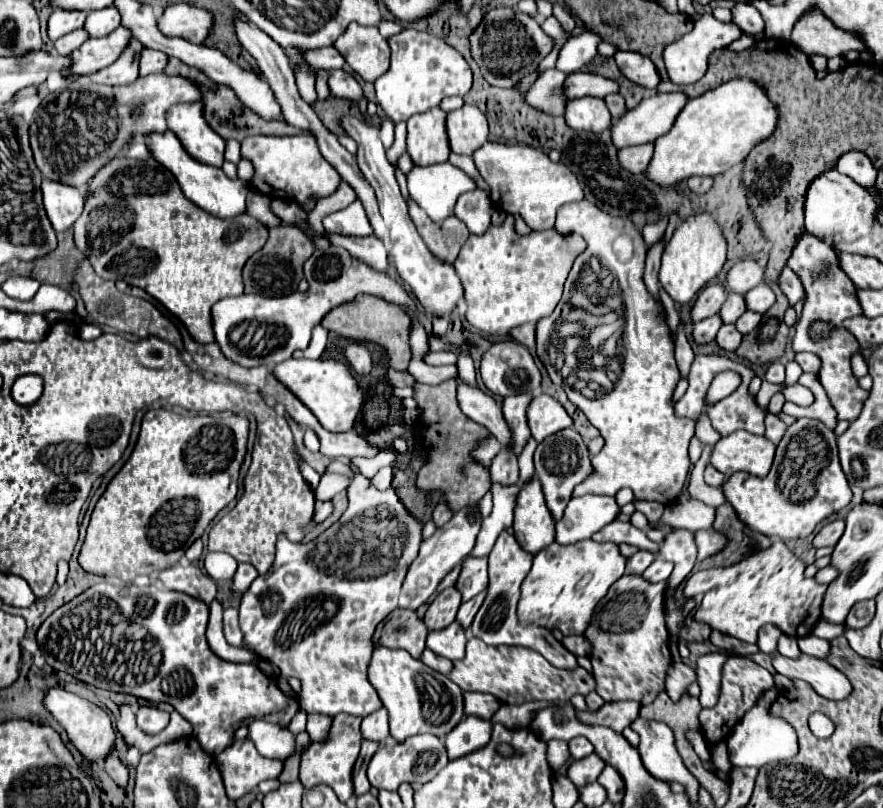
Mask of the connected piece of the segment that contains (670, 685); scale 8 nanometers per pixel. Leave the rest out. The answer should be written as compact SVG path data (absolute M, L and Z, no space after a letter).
M673 663L667 671L667 695L673 699L673 701L679 701L681 695L687 691L687 687L691 683L697 681L697 671L695 667L689 667L685 663Z

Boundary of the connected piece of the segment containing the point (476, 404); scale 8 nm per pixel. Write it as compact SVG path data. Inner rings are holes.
M457 379L457 381L459 381L457 397L459 397L461 411L467 417L471 417L473 421L485 425L503 447L511 445L513 433L511 433L507 421L503 419L503 413L501 413L501 407L497 405L497 401L491 395L485 395L481 389L469 387L461 379Z

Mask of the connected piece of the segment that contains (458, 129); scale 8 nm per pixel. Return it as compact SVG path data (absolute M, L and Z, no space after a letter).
M463 105L461 109L447 115L447 135L451 151L459 155L471 155L487 141L489 125L477 107Z

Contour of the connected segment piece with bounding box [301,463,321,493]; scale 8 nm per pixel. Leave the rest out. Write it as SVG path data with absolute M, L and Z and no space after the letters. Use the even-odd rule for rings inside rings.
M301 463L301 473L303 473L303 477L305 477L307 485L311 487L311 491L315 493L315 489L317 489L317 485L319 485L319 479L321 479L321 475L319 475L315 469L311 469L307 463Z

